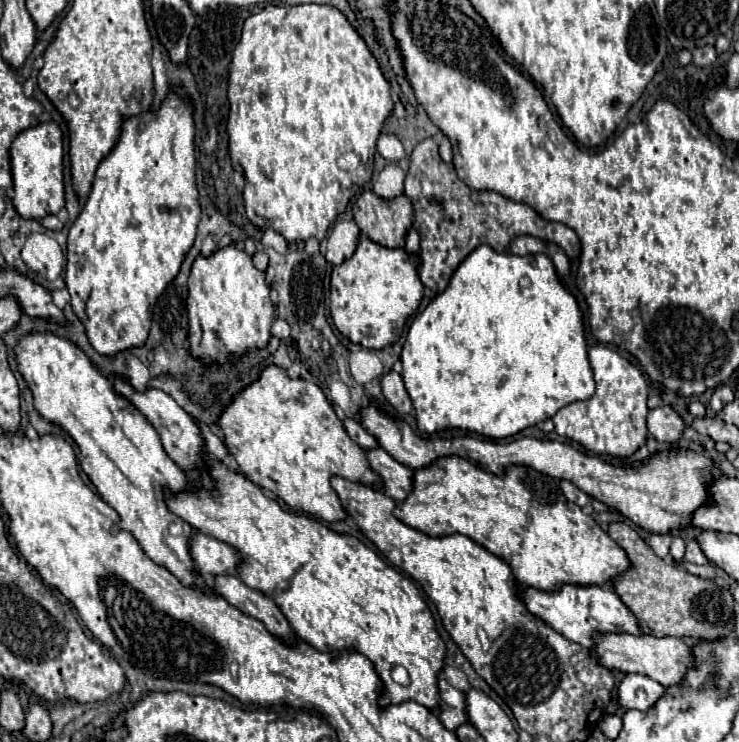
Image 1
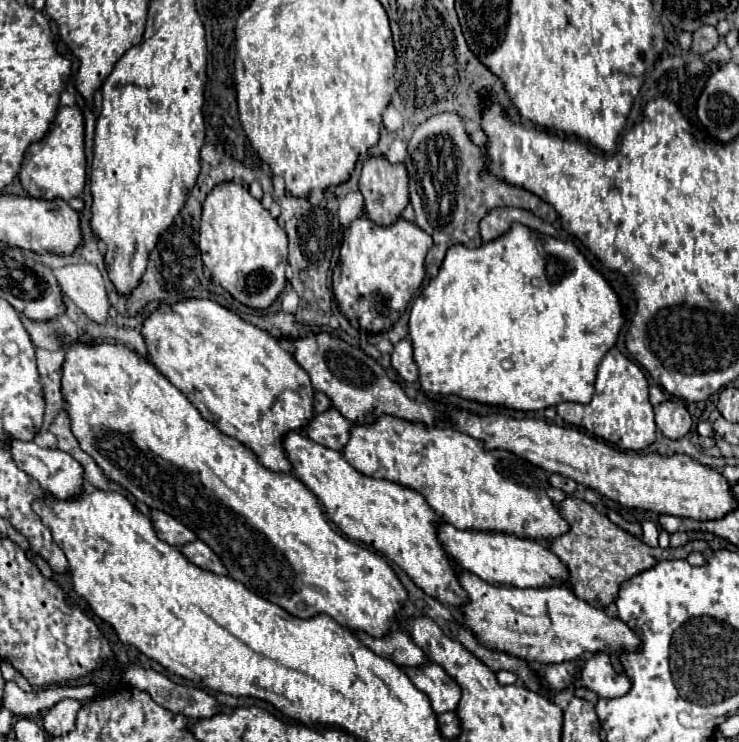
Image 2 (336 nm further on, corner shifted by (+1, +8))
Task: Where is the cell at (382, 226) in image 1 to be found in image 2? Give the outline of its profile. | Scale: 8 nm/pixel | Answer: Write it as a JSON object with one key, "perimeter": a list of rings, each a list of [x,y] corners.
{"perimeter":[[[367,158],[359,190],[365,198],[367,216],[379,226],[393,224],[409,204],[405,164],[389,164],[385,158]]]}

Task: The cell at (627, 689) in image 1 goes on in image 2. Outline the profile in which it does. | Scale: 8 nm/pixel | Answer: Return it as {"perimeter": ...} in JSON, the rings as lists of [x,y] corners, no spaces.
{"perimeter":[[[605,652],[595,654],[585,662],[581,670],[581,682],[601,698],[619,698],[631,688],[629,676],[625,672],[615,672]]]}

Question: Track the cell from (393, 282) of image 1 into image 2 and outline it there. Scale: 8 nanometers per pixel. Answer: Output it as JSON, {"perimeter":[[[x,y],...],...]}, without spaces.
{"perimeter":[[[369,218],[353,220],[343,236],[341,260],[333,270],[333,294],[341,314],[349,322],[357,322],[365,332],[379,334],[389,330],[423,282],[423,262],[429,248],[431,238],[403,218],[391,226],[377,226]]]}

